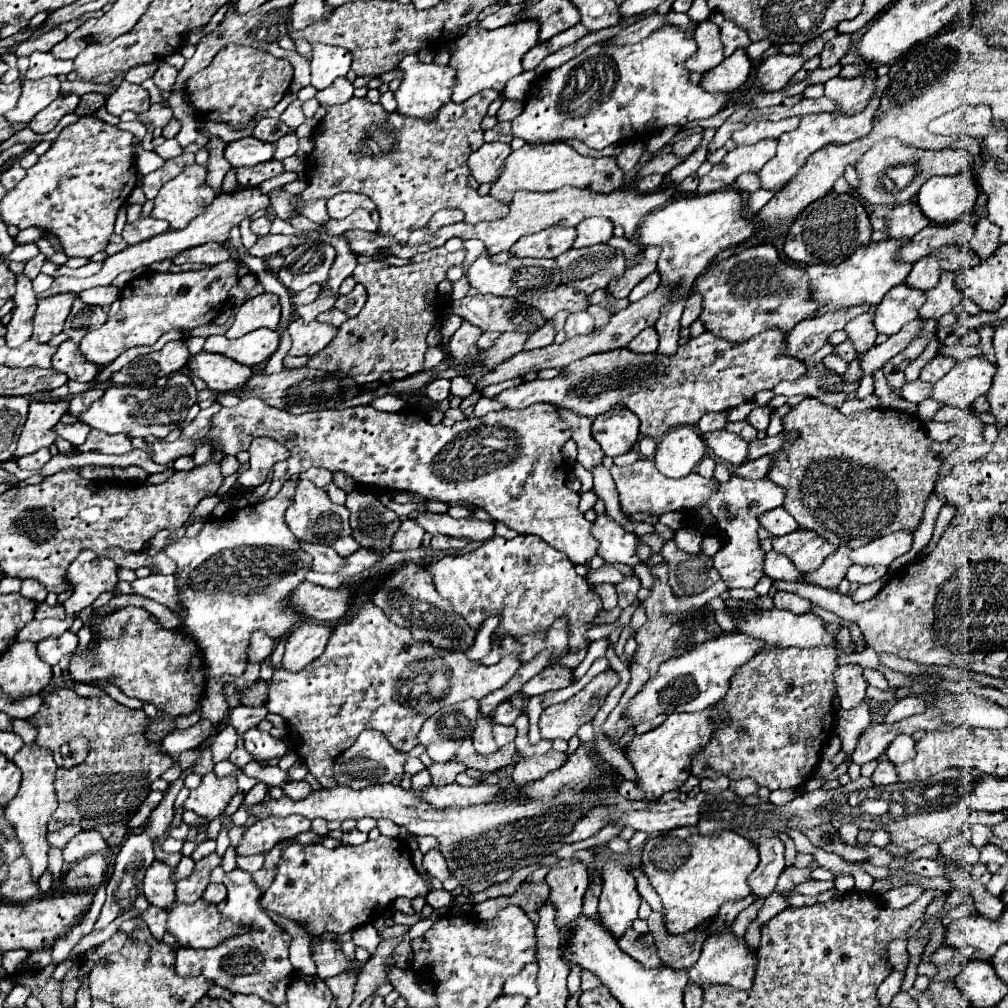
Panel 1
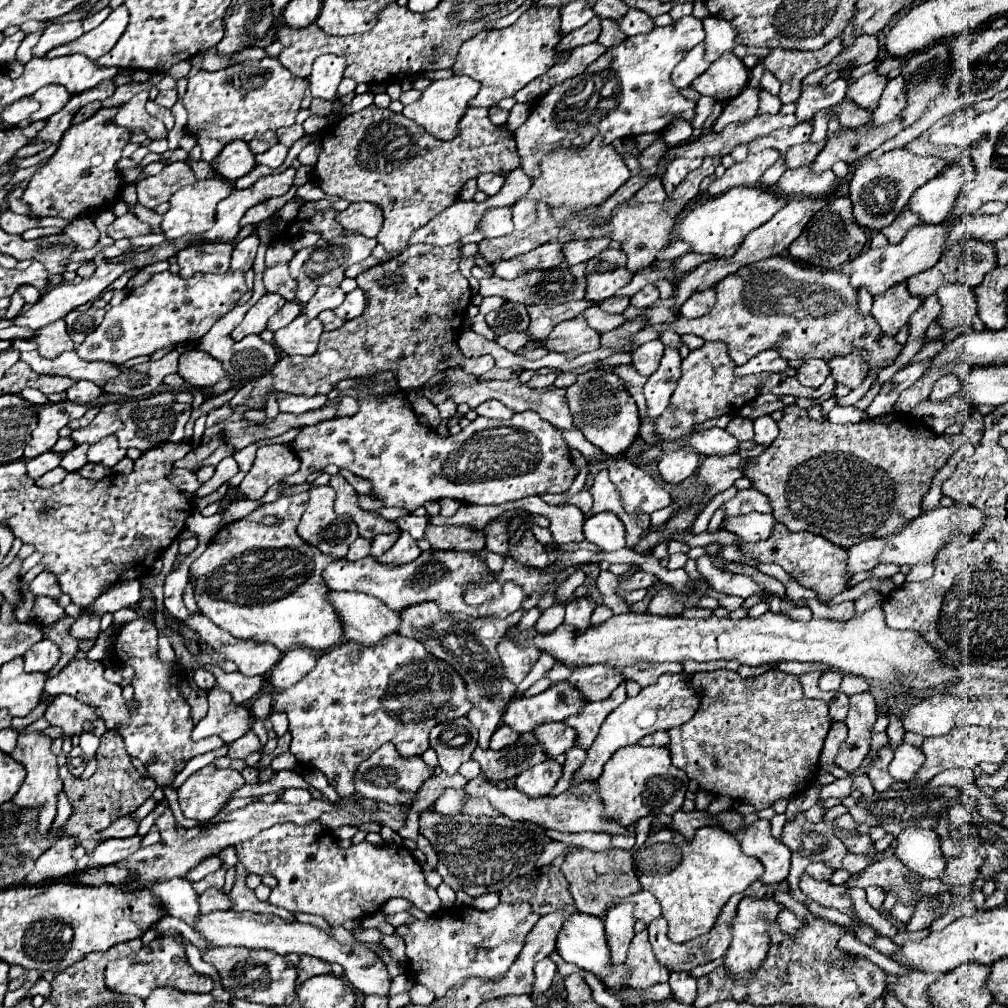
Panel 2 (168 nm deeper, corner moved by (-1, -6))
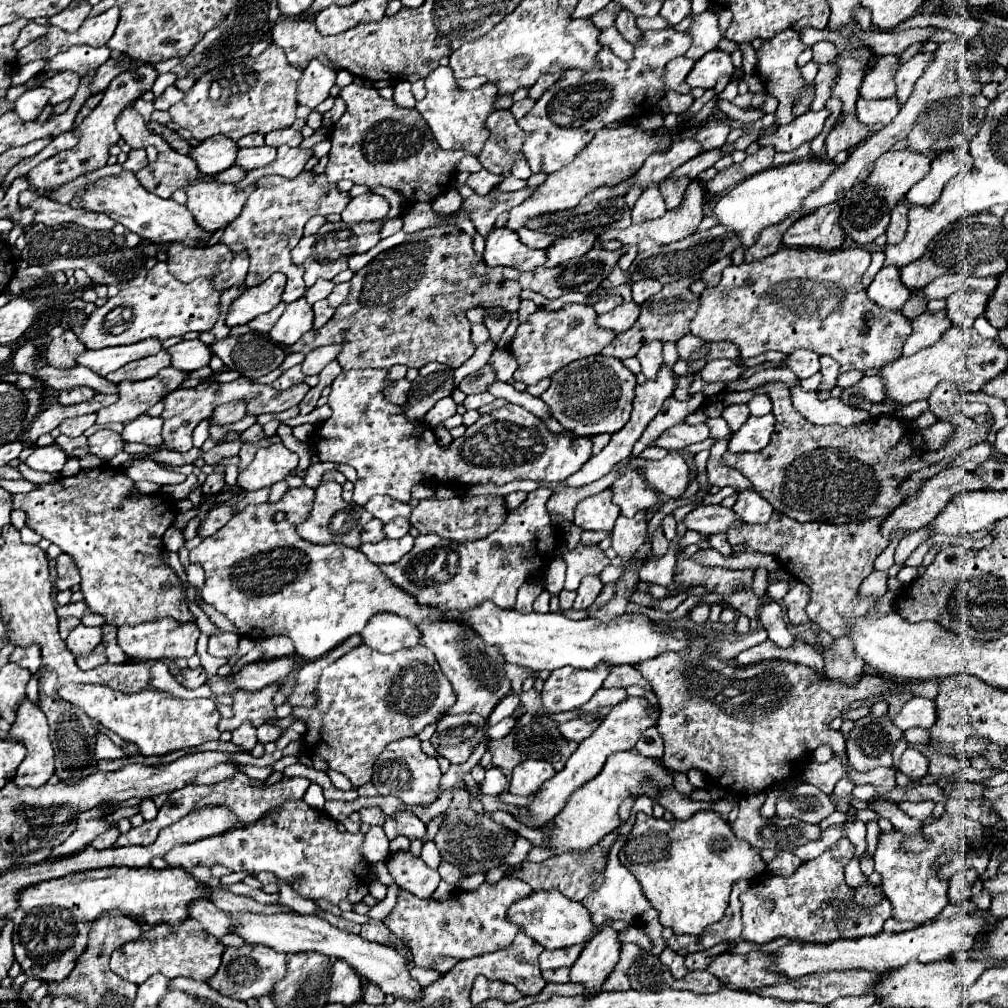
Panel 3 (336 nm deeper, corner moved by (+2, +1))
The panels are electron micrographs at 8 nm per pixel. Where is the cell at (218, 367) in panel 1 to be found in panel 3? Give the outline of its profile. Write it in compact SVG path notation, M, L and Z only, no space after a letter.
M199 339L179 341L177 345L169 347L167 353L171 355L171 365L181 371L201 369L209 365L209 359L211 359L211 349L205 343L201 343Z

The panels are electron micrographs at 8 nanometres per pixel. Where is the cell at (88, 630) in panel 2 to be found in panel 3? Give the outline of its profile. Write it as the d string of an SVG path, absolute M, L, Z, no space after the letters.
M79 625L77 629L71 631L69 639L67 639L67 647L73 653L75 659L79 657L87 657L93 653L93 649L101 643L101 629L99 627L85 627Z

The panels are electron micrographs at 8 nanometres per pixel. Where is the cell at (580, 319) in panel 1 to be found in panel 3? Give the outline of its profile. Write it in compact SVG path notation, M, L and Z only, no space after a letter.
M569 303L563 305L559 311L537 309L527 317L525 323L519 325L515 339L509 343L509 351L519 365L513 379L525 385L537 385L541 379L551 377L555 371L569 365L571 361L601 353L601 349L613 341L613 335L613 331L597 327L597 313L591 305Z

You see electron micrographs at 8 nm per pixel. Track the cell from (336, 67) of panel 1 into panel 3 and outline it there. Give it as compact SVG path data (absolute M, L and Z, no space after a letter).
M313 59L303 71L301 83L297 87L297 103L315 109L329 97L331 87L335 85L335 71Z

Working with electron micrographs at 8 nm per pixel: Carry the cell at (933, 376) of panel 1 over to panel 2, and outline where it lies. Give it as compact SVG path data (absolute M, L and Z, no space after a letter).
M946 374L946 376L942 376L942 378L936 380L930 396L932 396L932 400L944 400L944 398L956 394L958 390L960 390L958 378L954 374Z

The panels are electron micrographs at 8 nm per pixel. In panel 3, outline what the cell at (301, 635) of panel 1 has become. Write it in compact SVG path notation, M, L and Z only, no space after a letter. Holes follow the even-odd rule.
M283 657L283 659L273 659L273 661L257 661L257 663L245 665L231 679L233 679L233 685L237 685L237 689L259 691L275 681L285 679L293 669L295 669L293 657ZM253 683L257 683L257 685L253 685Z

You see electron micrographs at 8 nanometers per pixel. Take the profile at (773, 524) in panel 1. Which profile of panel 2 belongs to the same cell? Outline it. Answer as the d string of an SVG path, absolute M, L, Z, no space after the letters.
M750 512L738 518L726 518L726 530L734 532L744 542L758 542L772 536L776 528L776 518L772 514Z

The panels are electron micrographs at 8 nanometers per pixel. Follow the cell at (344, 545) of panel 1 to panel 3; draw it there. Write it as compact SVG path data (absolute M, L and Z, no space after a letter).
M371 519L361 535L361 541L363 543L377 543L381 539L385 539L385 533L383 533L383 521L377 521L377 519Z

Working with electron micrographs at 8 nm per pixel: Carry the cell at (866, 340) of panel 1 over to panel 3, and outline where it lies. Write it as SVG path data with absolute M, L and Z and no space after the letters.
M823 355L821 357L821 375L823 375L823 383L819 383L819 389L817 391L831 391L837 383L837 377L839 377L839 365L833 357L829 355Z

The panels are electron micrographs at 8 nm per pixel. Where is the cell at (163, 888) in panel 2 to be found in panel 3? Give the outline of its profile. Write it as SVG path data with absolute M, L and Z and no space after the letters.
M199 899L189 907L191 919L199 921L203 925L203 929L213 935L213 937L223 937L233 933L233 919L229 913L217 909L211 901L207 899Z

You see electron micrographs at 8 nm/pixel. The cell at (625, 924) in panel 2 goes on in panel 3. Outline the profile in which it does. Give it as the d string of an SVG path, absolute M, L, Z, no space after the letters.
M609 925L587 943L569 973L571 983L583 985L583 997L593 997L601 991L601 985L619 961L619 949L617 931Z

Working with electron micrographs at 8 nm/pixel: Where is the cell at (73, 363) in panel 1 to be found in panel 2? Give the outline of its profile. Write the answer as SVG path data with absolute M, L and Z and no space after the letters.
M78 380L74 386L70 386L66 390L66 394L68 394L68 400L70 402L76 402L76 404L92 404L102 394L102 388L98 384L88 382L88 380Z

